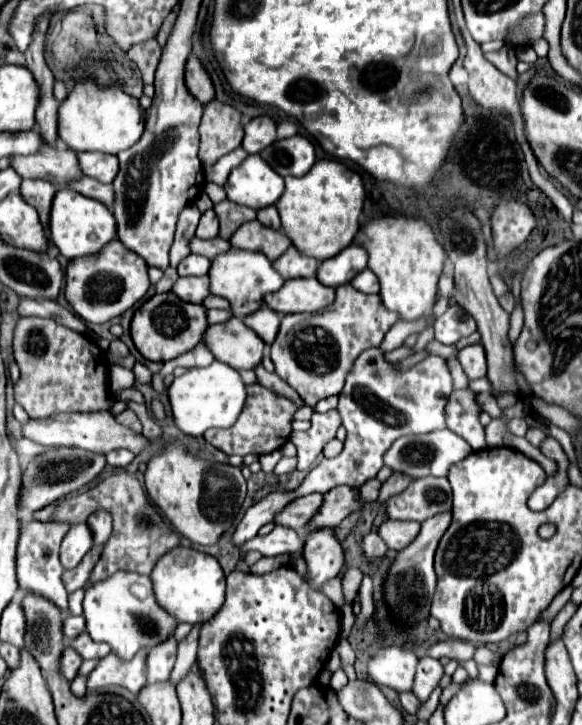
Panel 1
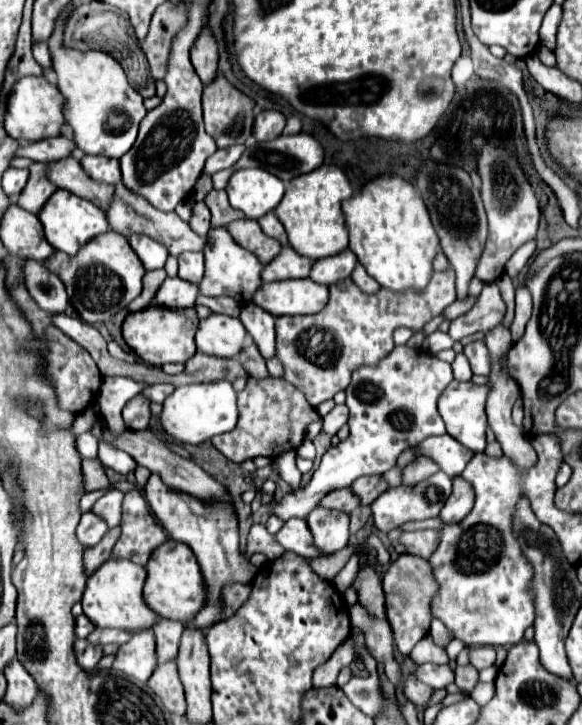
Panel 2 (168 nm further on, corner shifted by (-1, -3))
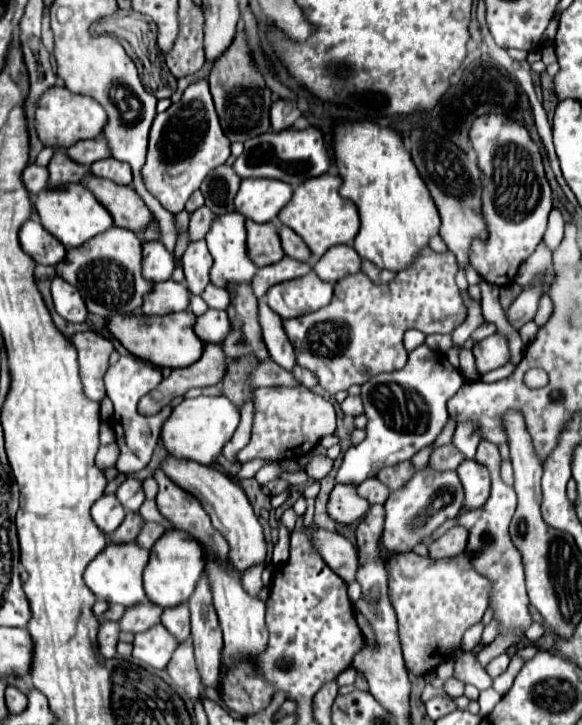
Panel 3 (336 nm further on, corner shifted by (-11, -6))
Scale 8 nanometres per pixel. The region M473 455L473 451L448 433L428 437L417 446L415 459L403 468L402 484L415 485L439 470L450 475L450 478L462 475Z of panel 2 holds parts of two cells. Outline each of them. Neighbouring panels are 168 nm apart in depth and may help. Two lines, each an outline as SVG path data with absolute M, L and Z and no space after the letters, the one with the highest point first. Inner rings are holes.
M444 433L444 435L428 437L419 443L417 455L424 455L433 459L439 464L440 470L452 478L462 475L465 466L471 461L474 453L451 435Z
M417 455L407 467L403 468L402 484L406 486L415 485L438 473L439 470L439 464L433 459L424 455Z

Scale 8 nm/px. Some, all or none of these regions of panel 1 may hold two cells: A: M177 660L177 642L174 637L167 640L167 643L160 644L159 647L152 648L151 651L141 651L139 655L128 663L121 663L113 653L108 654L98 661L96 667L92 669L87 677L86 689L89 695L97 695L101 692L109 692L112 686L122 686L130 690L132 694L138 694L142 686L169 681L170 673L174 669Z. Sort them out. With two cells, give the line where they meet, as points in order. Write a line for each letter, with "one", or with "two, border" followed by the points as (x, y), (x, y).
A: two, border (147, 651), (144, 661), (144, 675), (147, 683)

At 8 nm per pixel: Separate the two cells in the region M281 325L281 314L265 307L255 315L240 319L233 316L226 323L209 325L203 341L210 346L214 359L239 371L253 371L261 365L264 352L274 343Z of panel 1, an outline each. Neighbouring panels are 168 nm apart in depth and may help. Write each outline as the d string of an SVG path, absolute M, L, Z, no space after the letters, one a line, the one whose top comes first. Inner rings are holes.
M265 307L255 315L246 316L243 318L243 324L246 324L253 332L256 332L265 344L270 347L276 336L281 325L281 314L275 312L272 308Z
M233 316L226 323L209 325L203 341L210 346L214 359L239 371L253 371L261 365L268 345L243 319Z

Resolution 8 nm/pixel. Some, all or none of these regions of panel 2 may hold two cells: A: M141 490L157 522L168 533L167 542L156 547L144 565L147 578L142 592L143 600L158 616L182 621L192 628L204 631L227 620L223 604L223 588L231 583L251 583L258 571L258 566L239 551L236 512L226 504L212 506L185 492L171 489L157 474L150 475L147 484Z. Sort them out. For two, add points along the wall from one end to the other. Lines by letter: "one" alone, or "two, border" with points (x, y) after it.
A: two, border (168, 538), (184, 542), (190, 548), (196, 558), (204, 584), (204, 603), (187, 623)

